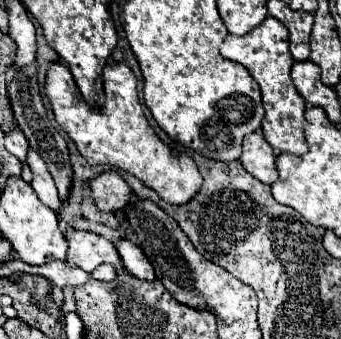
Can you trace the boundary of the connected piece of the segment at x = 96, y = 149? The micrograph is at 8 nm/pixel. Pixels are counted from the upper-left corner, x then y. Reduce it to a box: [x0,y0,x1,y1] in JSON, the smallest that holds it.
[46,62,202,206]

